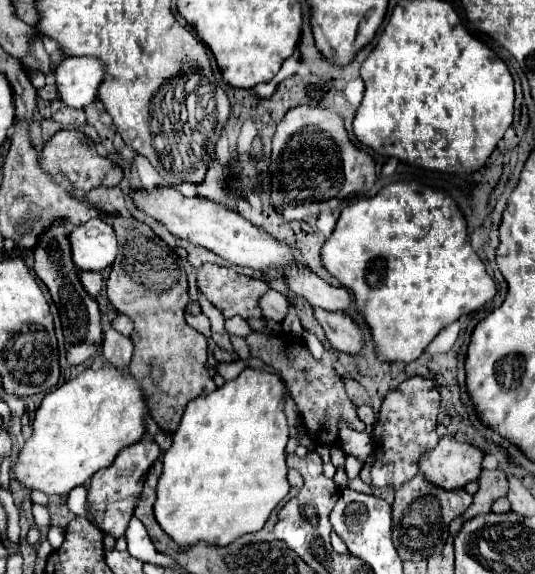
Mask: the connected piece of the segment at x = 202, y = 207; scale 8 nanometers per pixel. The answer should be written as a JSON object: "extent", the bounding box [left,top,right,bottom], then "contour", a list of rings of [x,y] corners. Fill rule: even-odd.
{"extent":[132,186,298,270],"contour":[[[154,186],[152,190],[136,188],[132,190],[132,200],[136,208],[144,210],[150,218],[162,222],[174,236],[204,246],[206,250],[212,250],[230,264],[262,270],[272,264],[282,266],[288,262],[298,262],[296,252],[290,246],[270,238],[264,230],[254,228],[246,218],[242,218],[240,214],[222,204],[204,198],[186,198],[172,186]]]}

